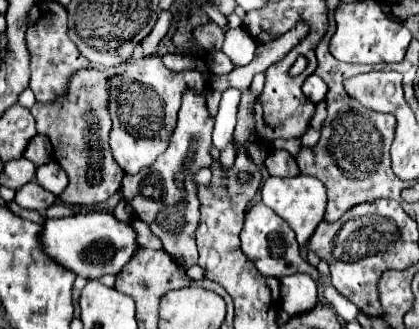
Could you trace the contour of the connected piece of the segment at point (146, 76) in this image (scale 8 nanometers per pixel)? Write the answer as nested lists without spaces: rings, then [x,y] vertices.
[[[136,59],[128,65],[120,67],[120,73],[110,79],[110,113],[112,113],[112,133],[110,147],[116,163],[124,169],[124,173],[138,173],[142,167],[152,165],[160,153],[168,147],[168,137],[176,127],[178,115],[178,89],[180,99],[188,89],[196,89],[198,93],[206,91],[206,79],[200,71],[170,71],[160,59]]]

